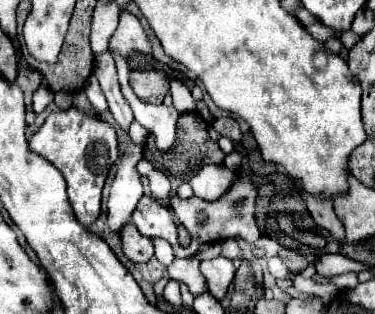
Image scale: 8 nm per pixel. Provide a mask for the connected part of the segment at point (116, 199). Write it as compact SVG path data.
M134 141L128 143L128 149L124 151L116 177L110 187L110 199L108 199L108 229L112 233L120 233L124 225L130 223L132 211L136 209L136 203L144 195L140 173L136 171L138 161L144 157L144 149L136 145Z

